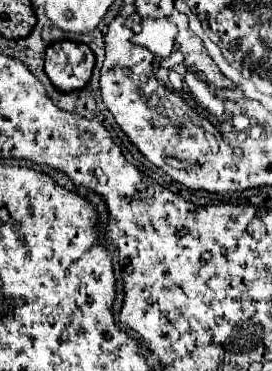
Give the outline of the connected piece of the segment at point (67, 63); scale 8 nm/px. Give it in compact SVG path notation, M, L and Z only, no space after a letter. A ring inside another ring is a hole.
M61 40L47 46L45 72L59 90L81 90L89 82L93 66L95 54L87 44Z

